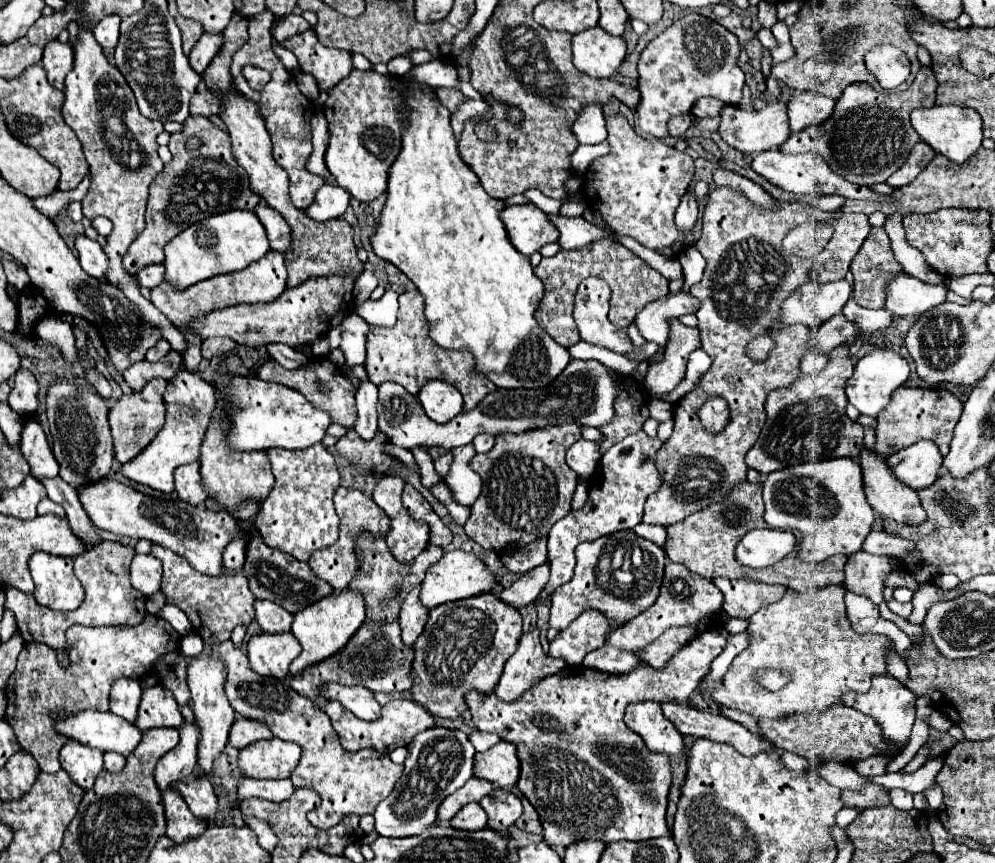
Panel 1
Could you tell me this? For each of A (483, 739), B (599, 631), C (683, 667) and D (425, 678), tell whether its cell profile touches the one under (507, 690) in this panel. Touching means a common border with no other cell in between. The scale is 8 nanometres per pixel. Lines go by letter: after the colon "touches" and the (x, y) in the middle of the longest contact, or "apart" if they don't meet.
A: apart
B: touches (558, 657)
C: touches (527, 689)
D: touches (507, 661)

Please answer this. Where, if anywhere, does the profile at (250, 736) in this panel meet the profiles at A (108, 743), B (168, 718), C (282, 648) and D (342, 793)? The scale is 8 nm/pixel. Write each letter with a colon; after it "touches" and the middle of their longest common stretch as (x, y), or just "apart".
A: apart
B: apart
C: apart
D: touches (262, 723)

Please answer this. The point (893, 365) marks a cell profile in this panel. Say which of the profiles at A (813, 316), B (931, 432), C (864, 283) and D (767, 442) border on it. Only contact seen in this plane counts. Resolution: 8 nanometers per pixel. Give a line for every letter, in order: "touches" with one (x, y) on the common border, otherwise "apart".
A: apart
B: touches (891, 399)
C: apart
D: touches (846, 384)

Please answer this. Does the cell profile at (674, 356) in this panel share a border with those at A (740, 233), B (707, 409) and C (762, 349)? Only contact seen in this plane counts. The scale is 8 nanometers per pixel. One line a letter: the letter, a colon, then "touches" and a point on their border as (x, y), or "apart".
A: touches (700, 336)
B: apart
C: apart

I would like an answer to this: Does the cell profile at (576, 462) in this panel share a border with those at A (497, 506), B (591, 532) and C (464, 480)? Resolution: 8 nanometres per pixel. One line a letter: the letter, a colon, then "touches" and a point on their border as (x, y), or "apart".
A: touches (565, 458)
B: touches (596, 468)
C: apart

